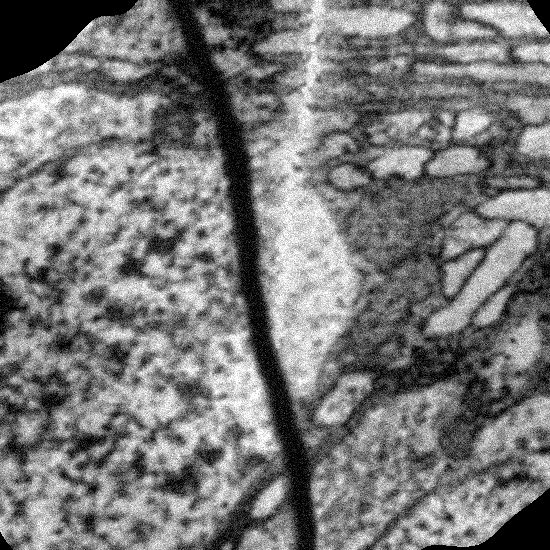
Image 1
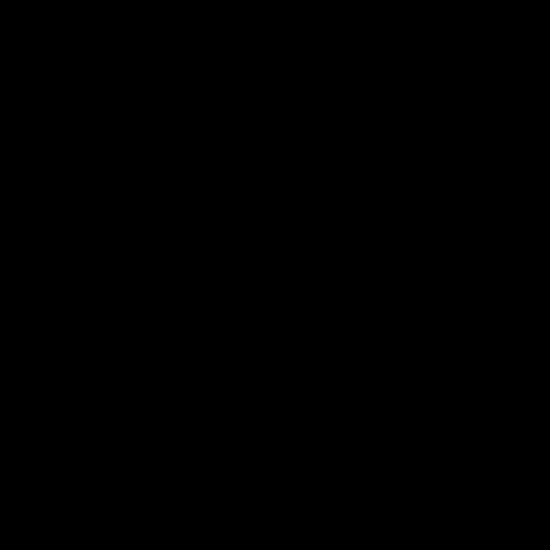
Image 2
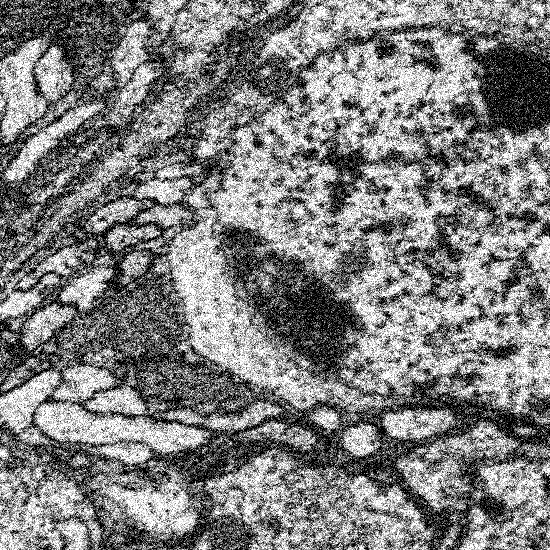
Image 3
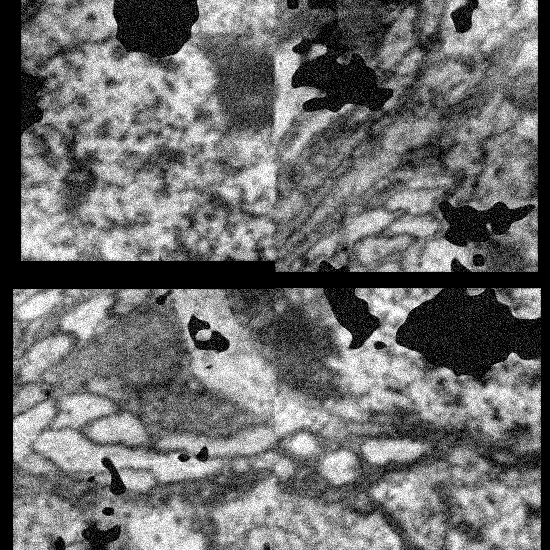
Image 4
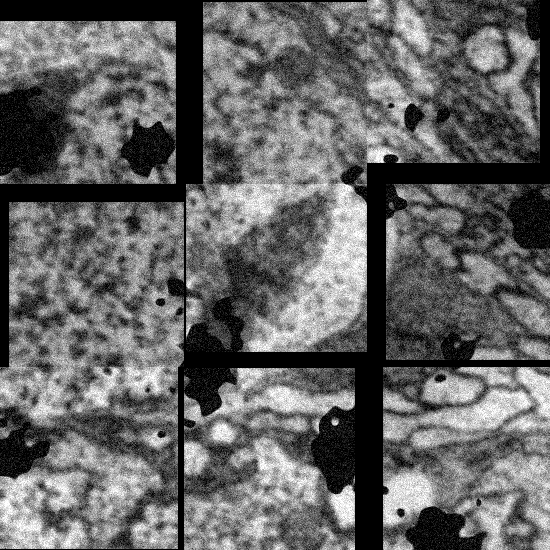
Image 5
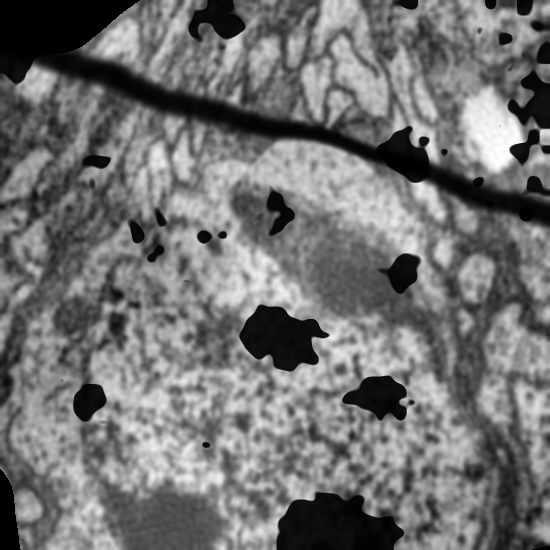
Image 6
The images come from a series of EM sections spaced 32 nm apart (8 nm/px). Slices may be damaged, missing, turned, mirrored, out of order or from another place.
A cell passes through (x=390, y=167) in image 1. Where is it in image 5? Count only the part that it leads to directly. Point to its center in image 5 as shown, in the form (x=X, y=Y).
(x=478, y=271)

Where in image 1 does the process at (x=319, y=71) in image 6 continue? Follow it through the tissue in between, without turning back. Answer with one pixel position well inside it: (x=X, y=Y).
(x=470, y=231)

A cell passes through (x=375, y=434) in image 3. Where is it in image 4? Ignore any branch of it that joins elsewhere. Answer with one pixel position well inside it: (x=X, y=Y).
(x=338, y=468)

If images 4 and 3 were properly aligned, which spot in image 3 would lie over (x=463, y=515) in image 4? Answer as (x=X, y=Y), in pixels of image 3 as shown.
(x=482, y=489)

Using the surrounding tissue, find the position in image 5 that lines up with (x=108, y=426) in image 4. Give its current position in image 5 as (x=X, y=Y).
(x=455, y=384)

